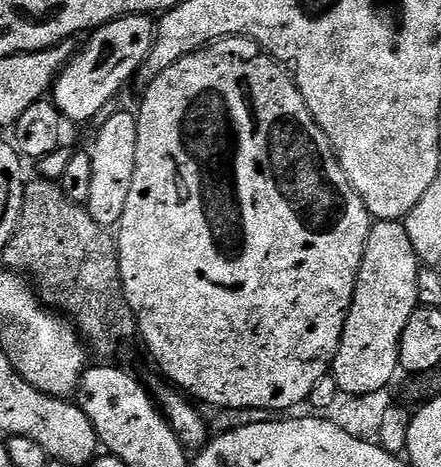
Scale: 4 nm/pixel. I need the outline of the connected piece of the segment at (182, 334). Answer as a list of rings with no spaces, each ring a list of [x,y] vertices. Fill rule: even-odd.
[[[222,38],[219,42],[212,42],[210,46],[204,46],[196,54],[185,56],[173,64],[173,68],[165,68],[161,76],[150,79],[146,83],[147,91],[143,94],[143,103],[137,109],[137,160],[133,172],[133,184],[129,188],[129,200],[125,200],[125,212],[121,216],[117,227],[117,245],[119,247],[119,275],[123,281],[123,294],[127,298],[129,308],[135,313],[138,333],[141,342],[147,345],[149,353],[155,357],[155,362],[182,388],[188,395],[194,396],[200,403],[208,402],[211,406],[229,409],[245,408],[288,408],[309,398],[316,387],[317,382],[329,374],[334,367],[335,357],[341,344],[341,336],[345,328],[347,314],[351,311],[351,301],[355,295],[355,285],[359,269],[365,256],[365,244],[369,240],[369,232],[373,225],[371,214],[367,211],[367,205],[361,200],[361,196],[353,187],[351,181],[345,176],[345,172],[339,167],[339,159],[335,157],[335,149],[325,132],[317,125],[315,118],[309,112],[301,92],[295,87],[292,75],[280,63],[276,62],[263,47],[249,38]]]

